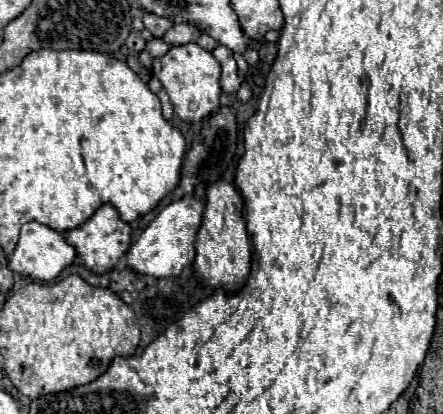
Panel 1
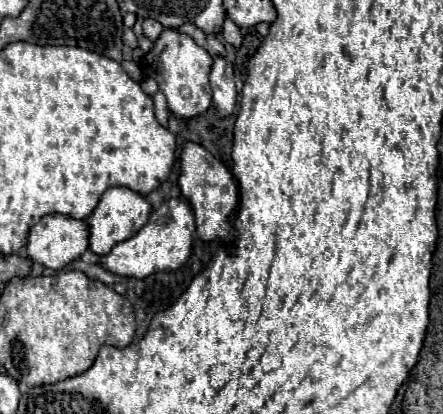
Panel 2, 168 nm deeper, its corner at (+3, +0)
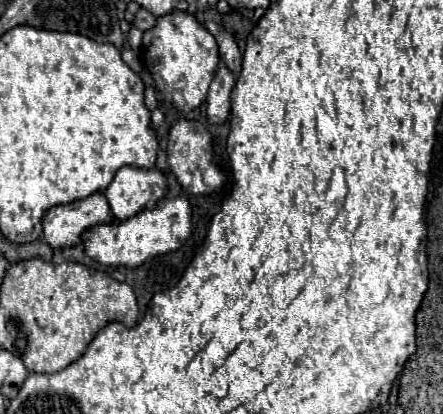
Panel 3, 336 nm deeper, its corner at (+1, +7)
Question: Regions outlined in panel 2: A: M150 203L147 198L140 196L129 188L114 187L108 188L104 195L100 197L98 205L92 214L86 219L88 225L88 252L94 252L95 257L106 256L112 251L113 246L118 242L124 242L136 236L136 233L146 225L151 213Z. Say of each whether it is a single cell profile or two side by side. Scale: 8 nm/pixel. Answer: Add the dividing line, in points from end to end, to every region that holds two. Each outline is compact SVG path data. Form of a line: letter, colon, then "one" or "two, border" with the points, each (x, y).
A: one

